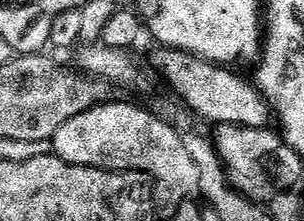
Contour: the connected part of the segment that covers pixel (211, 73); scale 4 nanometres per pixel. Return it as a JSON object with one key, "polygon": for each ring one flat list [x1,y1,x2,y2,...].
{"polygon":[[155,47,149,53,148,62,153,71,166,78,166,84,210,126,231,124,232,126,252,126,268,128,272,124,270,103,253,83,242,76,237,76,230,66,213,64,203,56,193,56,184,50]]}

